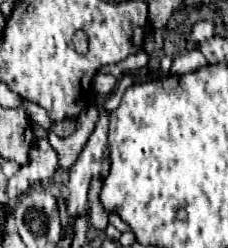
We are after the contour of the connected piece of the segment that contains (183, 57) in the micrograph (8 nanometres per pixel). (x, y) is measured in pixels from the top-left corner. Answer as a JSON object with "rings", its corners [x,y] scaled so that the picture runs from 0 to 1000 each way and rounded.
{"rings":[[[855,194],[855,202],[838,202],[838,210],[785,218],[785,226],[759,242],[750,290],[759,290],[759,298],[829,298],[829,290],[855,290],[864,274],[890,274],[899,258],[908,258],[899,226]]]}

